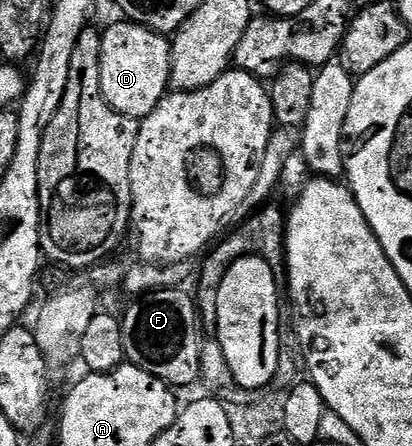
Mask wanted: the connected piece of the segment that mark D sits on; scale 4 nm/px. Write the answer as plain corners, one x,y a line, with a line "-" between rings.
119,21
113,27
103,28
100,40
102,41
102,57
100,58
100,80
104,99
120,115
125,115
137,121
145,119
164,96
170,91
170,53
171,42
158,31
151,31
140,23

